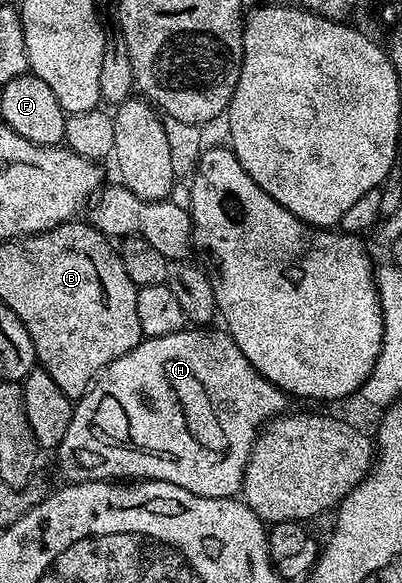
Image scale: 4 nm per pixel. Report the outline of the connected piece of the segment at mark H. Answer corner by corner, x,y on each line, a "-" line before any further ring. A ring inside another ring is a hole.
181,330
164,334
162,337
143,338
128,354
116,358
94,381
89,392
74,404
72,422
68,422
68,434
64,434
64,442
60,442
56,449
58,455
58,472
63,476
63,481
71,484
83,484
93,480
107,482
141,482
144,480
159,480
168,482
172,486
180,486
200,498
224,498
225,500
237,497
242,490
242,479
254,439
269,420
283,415
287,411
288,397
268,378
264,378
254,369
252,362
244,358
240,346
230,336
229,332
219,330

